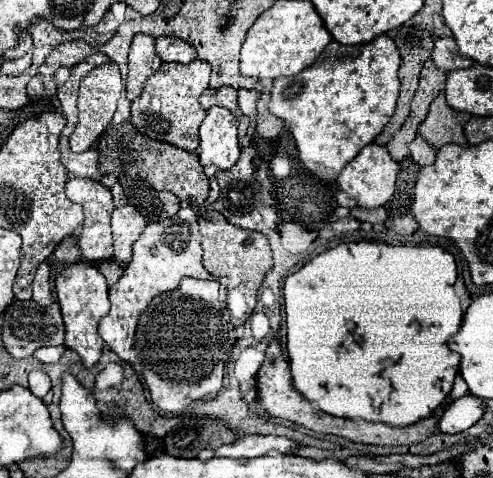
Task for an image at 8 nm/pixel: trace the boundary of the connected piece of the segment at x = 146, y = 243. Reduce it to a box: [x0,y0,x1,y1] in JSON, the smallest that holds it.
[98,213,212,373]

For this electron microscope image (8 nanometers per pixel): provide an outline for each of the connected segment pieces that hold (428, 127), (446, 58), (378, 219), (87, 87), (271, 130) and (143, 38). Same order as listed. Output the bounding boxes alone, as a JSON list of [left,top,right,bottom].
[[418,93,470,149],[432,37,474,73],[352,207,386,223],[70,61,122,153],[256,93,282,139],[126,35,162,101]]

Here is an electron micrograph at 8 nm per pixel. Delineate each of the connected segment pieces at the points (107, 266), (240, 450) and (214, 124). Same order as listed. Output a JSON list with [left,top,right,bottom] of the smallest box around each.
[[98,261,122,285],[216,435,298,461],[200,107,240,169]]

